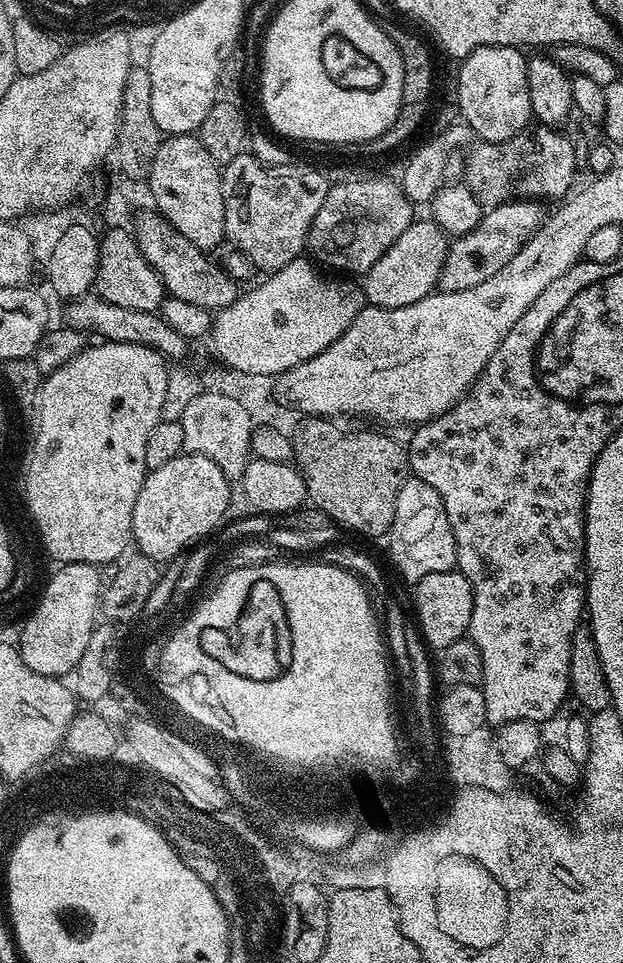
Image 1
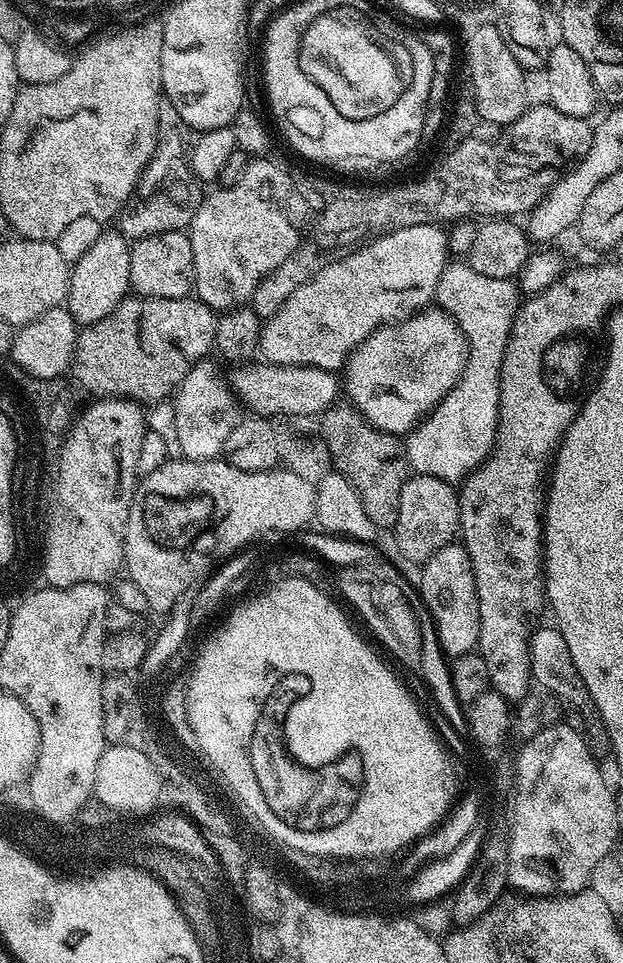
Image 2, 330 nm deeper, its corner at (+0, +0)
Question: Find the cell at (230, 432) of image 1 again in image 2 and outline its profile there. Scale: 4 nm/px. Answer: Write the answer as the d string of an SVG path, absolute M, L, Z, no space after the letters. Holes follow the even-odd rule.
M212 358L199 360L174 393L180 456L185 460L214 460L223 453L226 438L242 419L242 405L237 393L224 381Z

